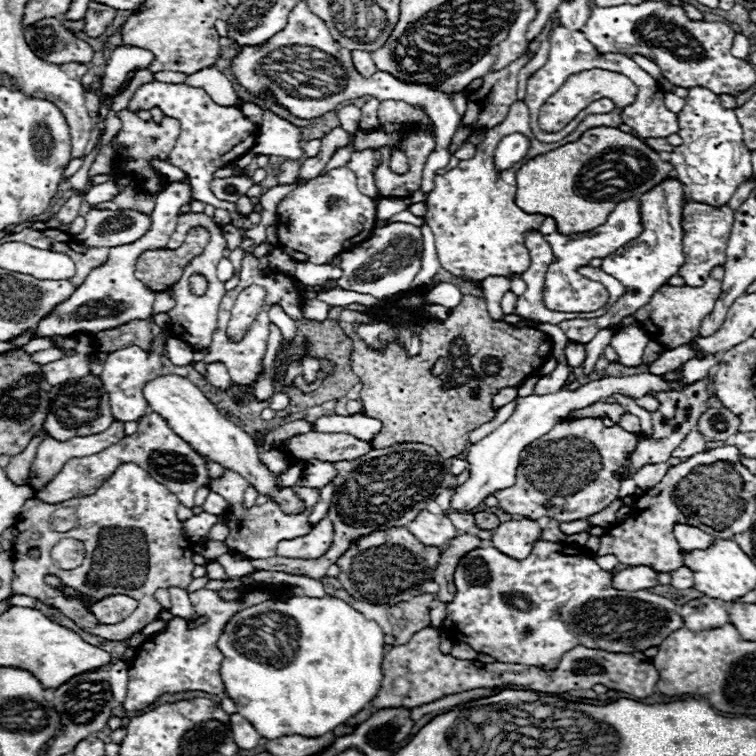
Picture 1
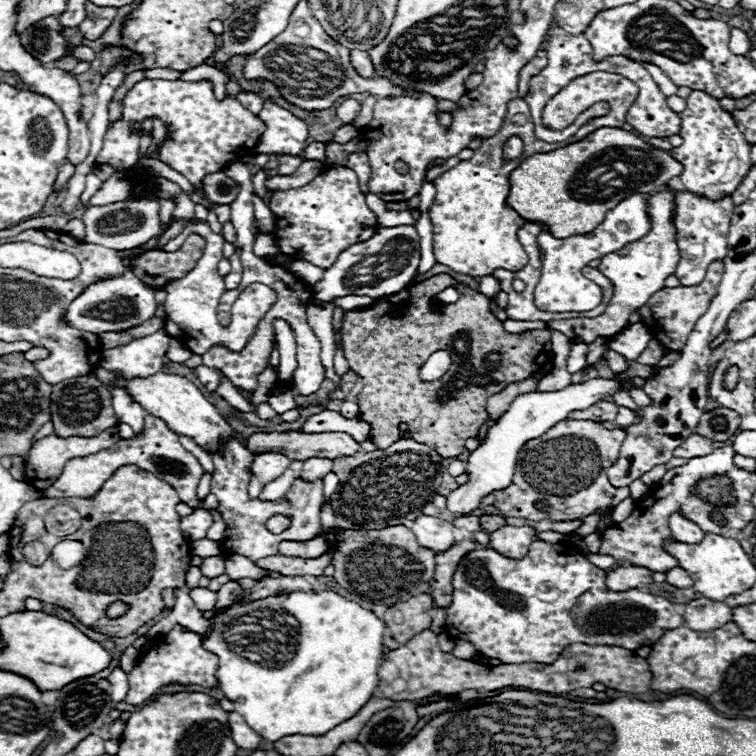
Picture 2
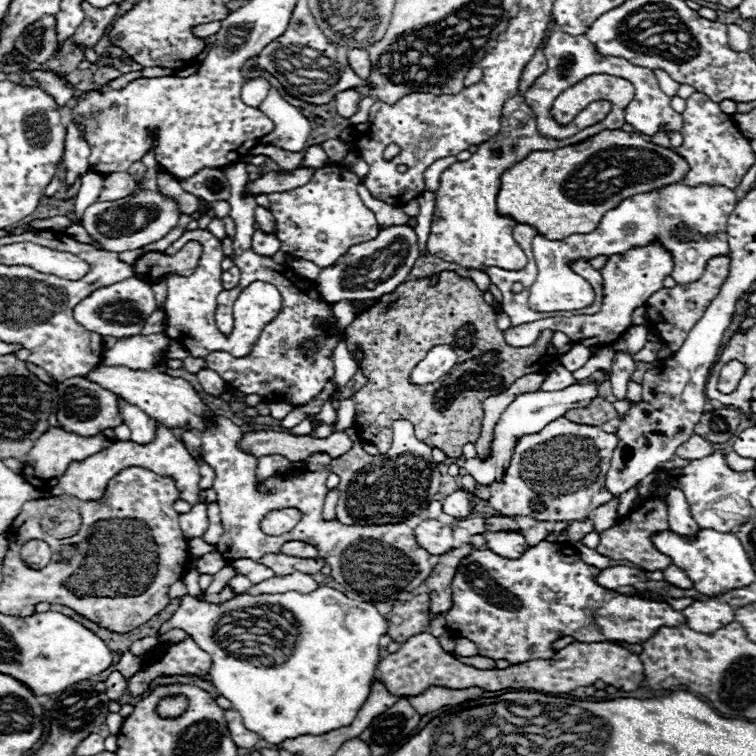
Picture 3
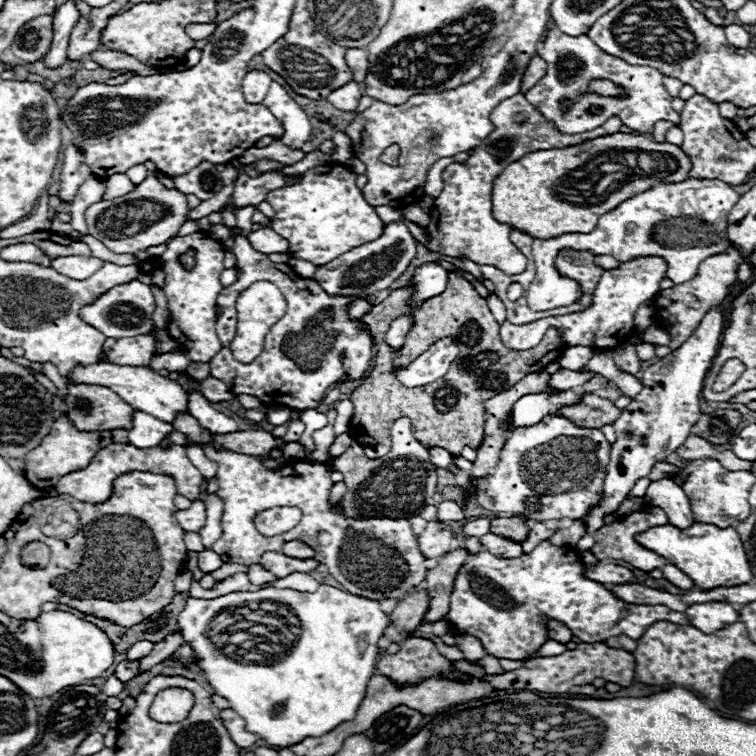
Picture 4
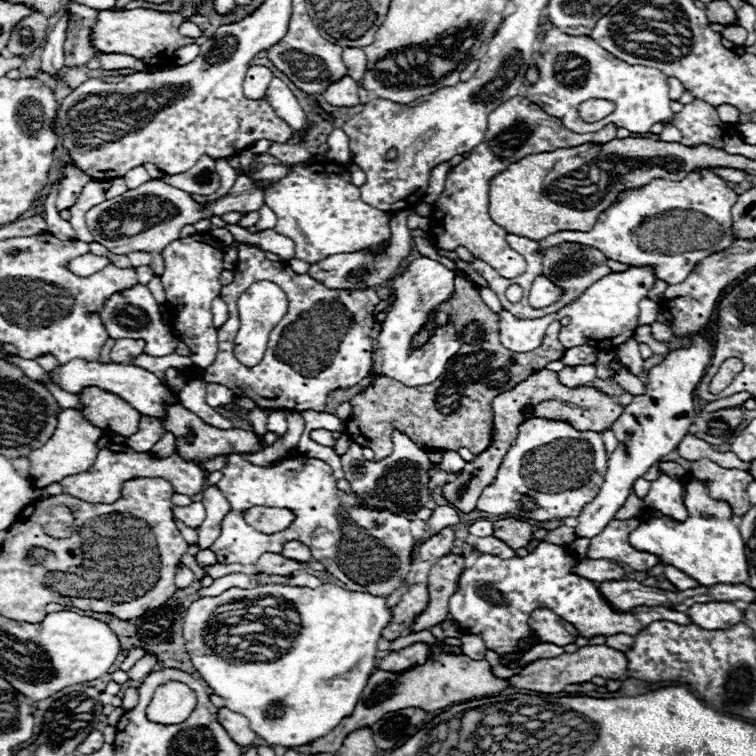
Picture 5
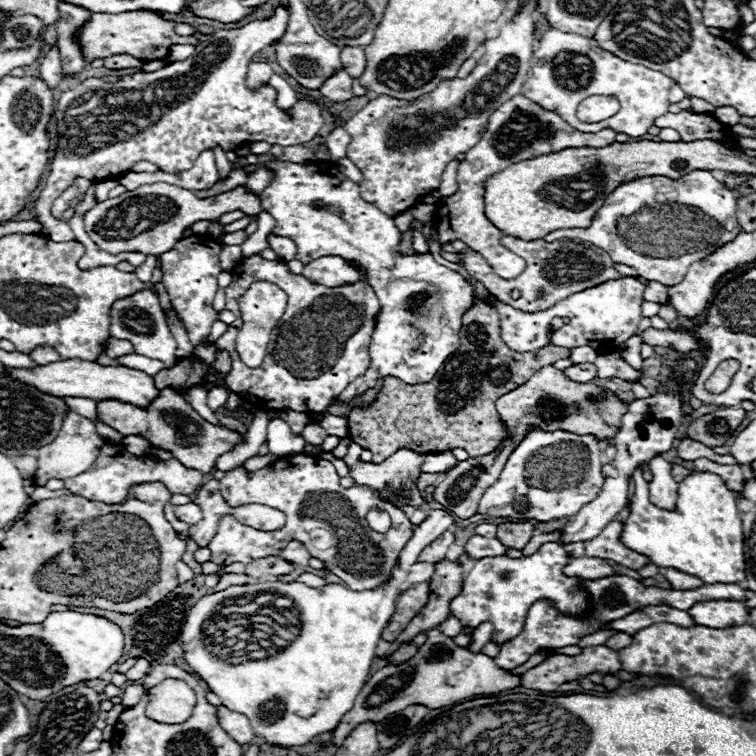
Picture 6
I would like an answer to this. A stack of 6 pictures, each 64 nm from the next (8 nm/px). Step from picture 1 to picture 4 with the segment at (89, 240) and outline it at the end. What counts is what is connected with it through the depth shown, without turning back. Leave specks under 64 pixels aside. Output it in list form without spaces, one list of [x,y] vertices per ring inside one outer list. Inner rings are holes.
[[[148,170],[148,176],[142,184],[138,184],[130,194],[124,194],[114,200],[102,200],[92,204],[86,212],[86,224],[88,232],[100,240],[108,250],[116,254],[126,252],[138,252],[146,250],[150,246],[158,246],[174,238],[184,222],[188,222],[188,200],[186,194],[166,188],[160,184],[160,180],[154,176],[152,170]]]

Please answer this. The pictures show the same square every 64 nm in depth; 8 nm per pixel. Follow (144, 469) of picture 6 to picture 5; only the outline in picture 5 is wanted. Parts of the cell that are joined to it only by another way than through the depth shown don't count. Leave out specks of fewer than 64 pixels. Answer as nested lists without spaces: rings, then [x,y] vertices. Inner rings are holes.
[[[110,444],[98,452],[92,468],[88,468],[86,472],[68,476],[60,484],[66,494],[76,496],[80,500],[112,504],[118,500],[118,486],[132,478],[164,478],[172,484],[174,492],[186,494],[186,496],[196,496],[202,490],[206,476],[196,464],[184,462],[178,454],[172,454],[170,458],[158,458],[150,452],[132,452],[132,448],[124,448],[124,444]]]

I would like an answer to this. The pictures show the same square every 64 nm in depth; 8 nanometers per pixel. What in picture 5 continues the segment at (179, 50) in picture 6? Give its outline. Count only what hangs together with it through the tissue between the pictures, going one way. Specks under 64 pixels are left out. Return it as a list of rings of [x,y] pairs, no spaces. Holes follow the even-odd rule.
[[[196,44],[182,46],[180,50],[176,50],[176,58],[174,58],[174,62],[176,62],[176,64],[188,64],[194,56],[198,56],[199,52],[200,47]]]

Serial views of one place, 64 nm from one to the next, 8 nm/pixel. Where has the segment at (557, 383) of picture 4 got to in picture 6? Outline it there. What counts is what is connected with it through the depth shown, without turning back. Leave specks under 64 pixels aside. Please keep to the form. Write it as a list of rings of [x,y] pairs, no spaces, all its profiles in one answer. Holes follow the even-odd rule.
[[[576,364],[576,366],[572,366],[572,368],[566,368],[564,372],[566,372],[566,376],[568,376],[570,380],[590,382],[590,380],[596,378],[596,372],[598,372],[598,370],[596,370],[594,364]]]

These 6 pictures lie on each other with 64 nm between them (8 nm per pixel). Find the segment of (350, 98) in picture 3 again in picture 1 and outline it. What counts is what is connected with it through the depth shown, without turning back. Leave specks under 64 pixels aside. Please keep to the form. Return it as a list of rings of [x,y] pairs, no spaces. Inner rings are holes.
[[[348,104],[348,106],[340,108],[336,114],[338,114],[338,118],[340,118],[340,126],[342,126],[346,132],[356,132],[356,130],[358,130],[358,120],[360,120],[360,108],[358,108],[358,106]]]

